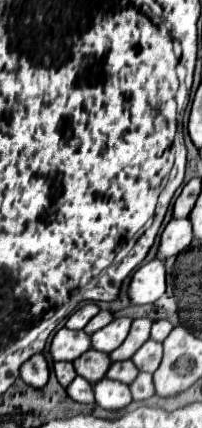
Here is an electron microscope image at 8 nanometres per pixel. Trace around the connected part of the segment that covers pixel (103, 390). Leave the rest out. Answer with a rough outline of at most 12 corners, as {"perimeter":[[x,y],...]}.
{"perimeter":[[106,377],[94,385],[96,405],[122,409],[132,401],[130,389]]}

